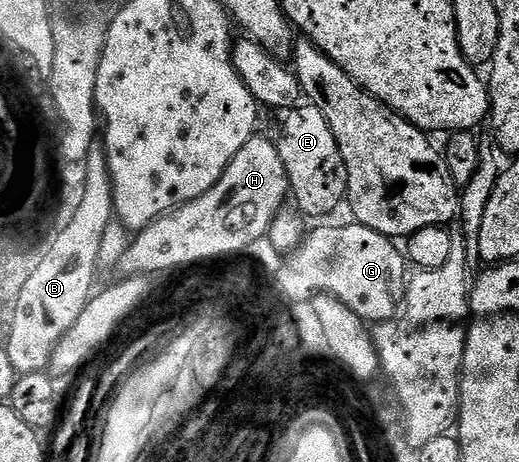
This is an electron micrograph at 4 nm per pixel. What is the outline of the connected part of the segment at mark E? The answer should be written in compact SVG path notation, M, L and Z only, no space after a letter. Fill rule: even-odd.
M295 105L285 112L282 136L277 136L276 142L280 161L284 161L284 173L288 173L293 206L303 216L311 215L318 219L314 221L322 221L329 217L336 205L347 202L348 170L327 118L313 105L302 106Z

